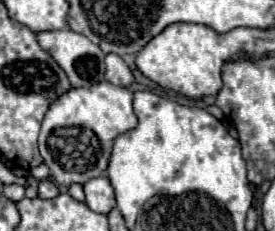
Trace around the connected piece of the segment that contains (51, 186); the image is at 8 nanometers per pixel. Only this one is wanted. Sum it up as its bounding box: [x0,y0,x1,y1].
[38,180,60,198]

